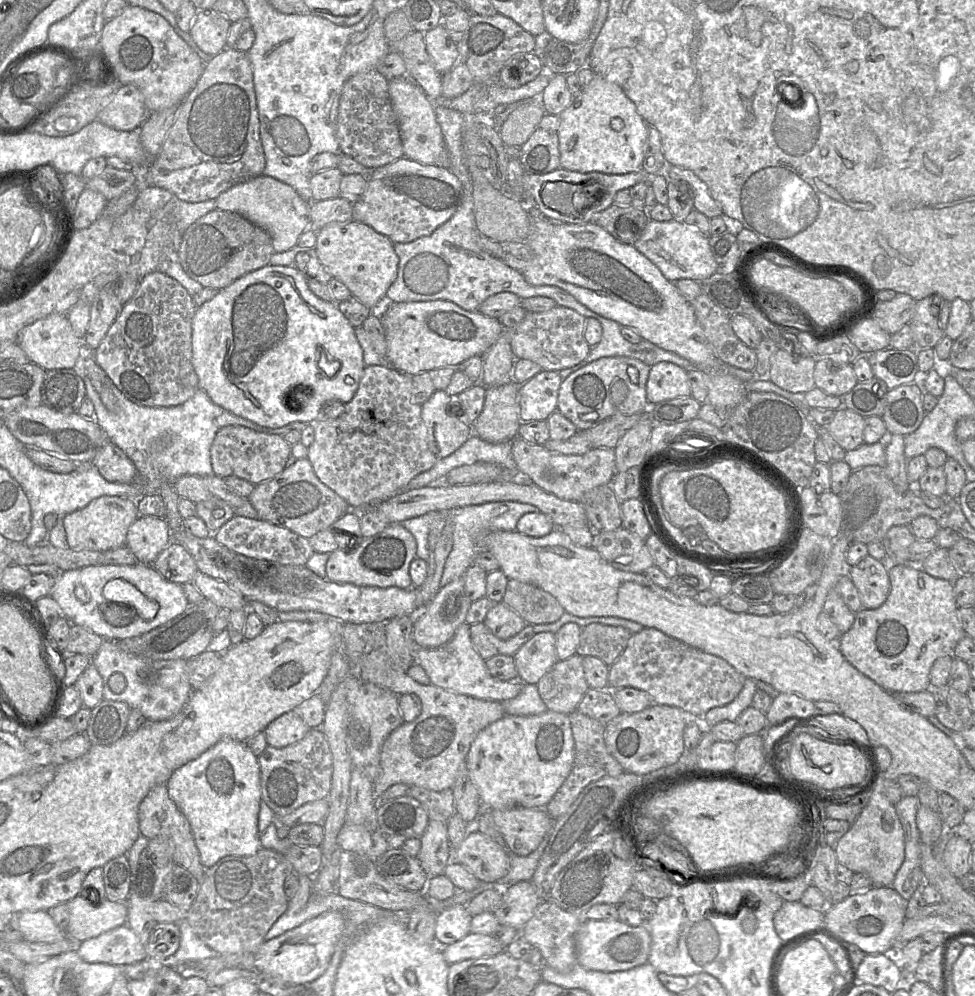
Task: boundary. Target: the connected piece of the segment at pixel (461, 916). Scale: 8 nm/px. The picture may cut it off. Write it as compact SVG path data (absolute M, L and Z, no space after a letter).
M453 905L437 915L435 943L440 947L453 944L470 934L472 917L466 905Z

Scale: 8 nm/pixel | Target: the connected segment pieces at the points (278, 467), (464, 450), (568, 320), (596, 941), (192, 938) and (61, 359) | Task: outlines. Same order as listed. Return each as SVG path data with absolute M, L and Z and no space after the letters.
M226 426L217 432L211 446L213 473L220 478L236 476L257 485L286 468L291 448L281 435L262 433L243 426Z
M473 434L451 455L439 458L432 468L411 479L406 490L427 486L435 480L445 480L453 468L476 462L494 463L507 469L516 469L512 455L512 441L490 443Z
M559 305L546 312L527 311L524 319L517 326L507 330L514 357L531 360L539 364L542 370L560 371L578 364L591 350L591 346L585 339L585 320L586 318L577 311Z
M582 919L576 933L577 963L588 970L617 972L648 962L651 934L646 924L629 926L620 920Z
M186 919L175 922L175 924L180 930L180 946L176 953L166 958L162 964L176 969L191 962L214 958L219 955L217 951L208 947L197 937Z
M53 313L25 326L19 332L16 342L26 353L29 361L45 371L73 368L81 355L82 339L75 335L66 314Z

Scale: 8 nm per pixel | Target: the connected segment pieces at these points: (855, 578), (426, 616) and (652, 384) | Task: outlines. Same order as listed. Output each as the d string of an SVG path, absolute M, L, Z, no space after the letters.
M869 554L846 572L856 586L863 609L880 607L890 593L888 564Z
M463 576L441 587L426 607L417 608L416 618L412 623L413 640L417 648L436 648L447 643L454 636L457 628L466 622L471 603L472 601L465 593Z
M667 361L651 366L646 383L649 404L691 395L687 370Z

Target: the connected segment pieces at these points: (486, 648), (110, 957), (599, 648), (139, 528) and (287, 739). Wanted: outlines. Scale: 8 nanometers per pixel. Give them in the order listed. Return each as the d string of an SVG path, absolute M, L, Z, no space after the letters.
M483 622L469 625L472 644L485 661L500 654L514 656L520 647L536 634L533 625L527 624L512 638L499 639L491 633Z
M126 924L76 944L74 950L88 963L127 965L148 958L146 946Z
M592 623L581 628L577 654L593 656L611 666L624 652L632 633L619 626Z
M143 516L131 524L126 537L126 546L136 556L138 563L152 564L158 554L172 541L172 533L167 520L157 516Z
M290 710L271 721L263 732L269 746L282 748L301 740L309 730L302 718Z

